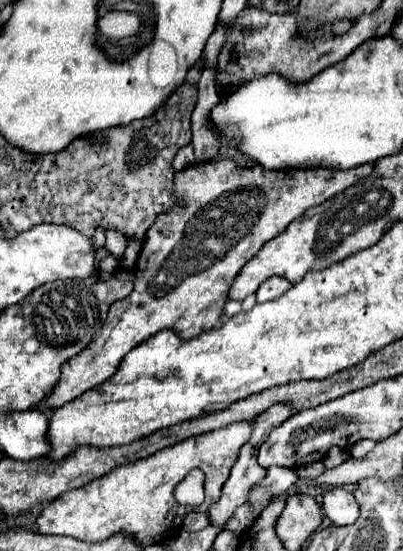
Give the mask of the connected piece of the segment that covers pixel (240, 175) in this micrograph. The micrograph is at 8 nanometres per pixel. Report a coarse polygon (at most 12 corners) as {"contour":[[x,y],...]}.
{"contour":[[373,165],[175,173],[135,289],[43,405],[161,329],[213,327],[241,267]]}

